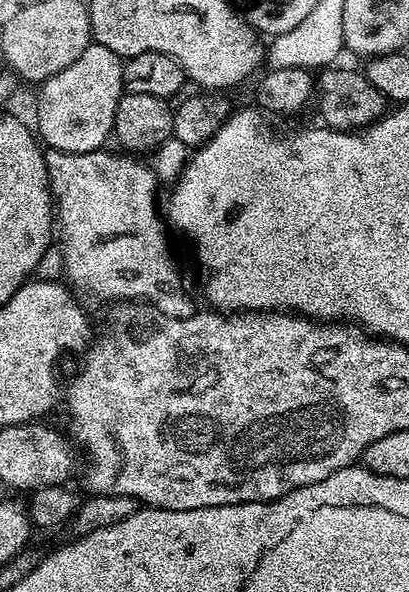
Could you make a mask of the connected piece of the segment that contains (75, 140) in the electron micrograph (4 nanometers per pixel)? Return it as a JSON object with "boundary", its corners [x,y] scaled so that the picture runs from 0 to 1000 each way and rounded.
{"boundary":[[[227,74],[169,108],[169,115],[149,115],[134,128],[120,128],[93,147],[95,167],[86,172],[86,206],[93,231],[108,248],[147,253],[149,257],[178,257],[205,260],[230,253],[254,252],[264,245],[281,218],[281,198],[286,196],[286,176],[306,157],[301,149],[301,106],[303,100],[289,91],[267,88],[267,81]]]}

